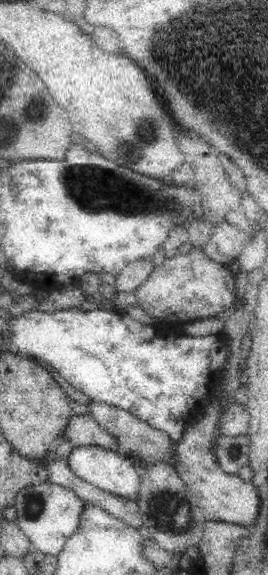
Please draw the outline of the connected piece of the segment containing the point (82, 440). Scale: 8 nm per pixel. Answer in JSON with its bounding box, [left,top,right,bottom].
[65,413,122,454]

